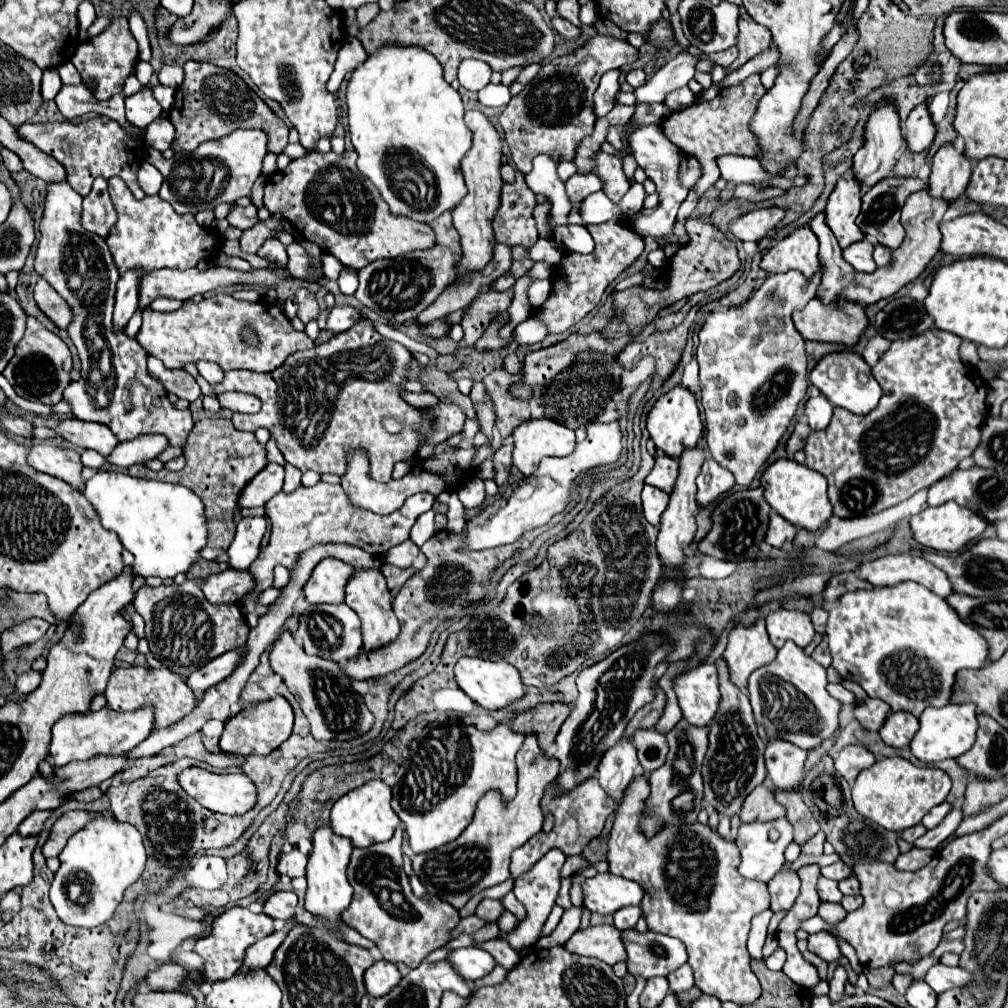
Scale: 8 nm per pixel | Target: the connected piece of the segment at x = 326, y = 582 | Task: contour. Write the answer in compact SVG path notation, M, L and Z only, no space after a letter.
M327 558L321 560L307 584L303 586L303 594L307 602L311 604L337 604L345 600L345 584L349 576L353 574L353 568L349 564L343 564L341 560Z

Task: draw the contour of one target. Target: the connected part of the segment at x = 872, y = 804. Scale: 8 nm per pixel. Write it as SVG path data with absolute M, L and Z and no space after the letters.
M891 756L865 768L853 784L853 804L855 810L877 822L879 826L901 832L921 822L921 818L937 804L941 804L951 790L951 778L937 768L915 766L905 758Z

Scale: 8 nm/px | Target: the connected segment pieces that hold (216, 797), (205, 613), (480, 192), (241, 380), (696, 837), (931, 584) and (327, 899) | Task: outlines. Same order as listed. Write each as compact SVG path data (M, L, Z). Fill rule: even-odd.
M191 766L179 774L179 784L201 806L213 812L243 814L257 800L257 790L245 774L213 774Z
M203 578L187 580L181 586L143 586L135 592L133 600L133 608L145 620L145 634L153 656L181 676L229 650L241 648L251 630L237 604L209 604L201 592L201 584Z
M479 110L465 112L465 124L473 132L473 144L471 144L471 150L461 160L461 172L463 172L469 192L453 208L453 224L461 236L461 246L463 246L463 260L459 262L459 268L457 268L459 274L465 270L479 270L491 260L493 246L495 246L493 232L491 232L491 220L499 208L499 194L501 194L501 184L503 184L501 174L499 174L501 156L503 156L499 132Z
M369 318L359 320L359 324L351 326L343 334L335 334L329 342L313 346L303 352L291 354L275 372L247 372L247 370L231 370L225 372L219 384L213 384L213 390L219 394L223 390L253 394L261 400L261 410L257 414L233 414L233 426L239 430L253 432L257 428L267 428L277 442L277 448L283 452L285 460L297 466L301 472L315 470L319 474L331 472L337 476L345 474L345 454L353 448L365 448L371 460L371 476L379 482L391 480L393 466L397 462L407 462L417 454L417 450L427 442L427 436L419 432L421 422L427 418L427 408L411 406L403 400L401 392L405 392L403 384L407 382L407 370L413 360L409 348L399 342L393 342L381 336ZM383 416L391 416L401 422L401 432L391 434L383 428Z
M643 774L635 776L633 782L627 786L627 792L619 802L611 832L607 836L609 872L635 880L645 888L641 910L647 918L649 930L679 938L685 944L689 966L693 968L695 976L695 986L701 992L717 996L719 1000L731 1000L735 1004L751 1004L759 998L761 986L749 966L751 956L747 952L747 934L751 928L751 918L769 908L767 884L739 876L739 850L735 842L725 840L717 830L707 824L669 824L667 828L659 828L659 832L655 832L655 836L651 838L643 836L643 832L639 832L639 820L643 818L643 808L649 792L651 788Z
M889 554L863 562L857 568L857 576L873 586L893 586L913 580L943 598L951 594L951 584L945 572L915 554Z
M319 824L313 832L313 850L309 854L307 864L307 894L305 894L305 910L327 918L327 926L335 926L341 918L341 912L347 908L353 896L353 888L347 882L345 868L351 856L351 840L343 840L331 832L329 824Z

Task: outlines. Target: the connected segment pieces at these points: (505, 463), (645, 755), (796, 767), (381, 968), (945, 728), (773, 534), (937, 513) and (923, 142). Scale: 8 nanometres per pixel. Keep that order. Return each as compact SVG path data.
M505 438L503 446L493 454L493 466L495 466L495 482L497 486L507 482L509 470L511 470L511 450L513 450L513 440Z
M657 728L639 730L633 736L633 744L639 754L639 764L645 772L653 772L663 764L667 756L667 740L661 732L657 732Z
M769 740L765 748L765 764L769 780L783 790L791 790L803 782L803 764L807 750L787 742Z
M379 960L365 972L365 990L369 996L379 998L379 996L385 996L399 980L401 980L401 974L395 968L395 964L387 960Z
M947 704L941 708L925 708L919 716L919 730L911 740L911 752L921 762L939 762L945 758L957 758L967 752L975 742L977 712L975 704Z
M771 512L765 542L775 546L775 548L781 548L785 542L791 542L795 536L797 536L795 526L787 524L787 520L783 520L783 516L775 516L775 512Z
M945 502L943 506L937 506L937 508L929 506L911 518L911 530L913 530L915 540L921 546L933 548L937 552L957 552L957 550L965 548L971 540L975 540L979 534L983 534L987 526L989 526L987 520L983 520L975 512L963 508L955 502Z
M919 104L905 120L903 140L907 144L907 150L909 152L923 152L931 146L933 138L935 138L935 126L933 126L931 116L927 112L927 104Z

